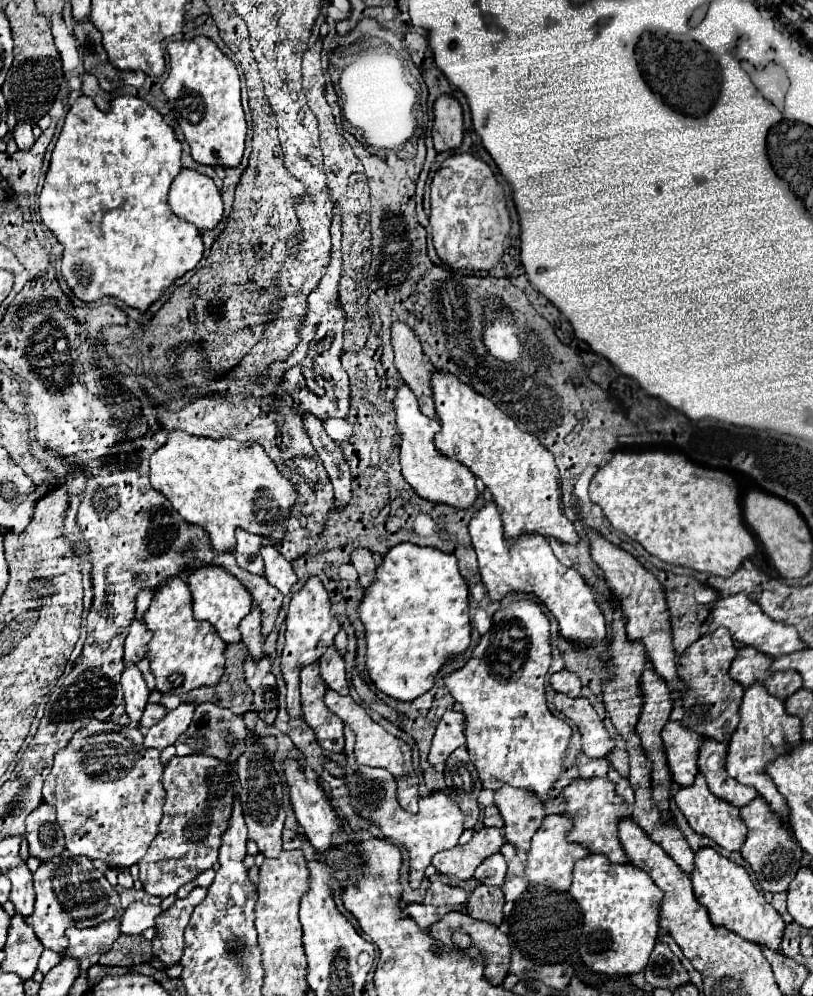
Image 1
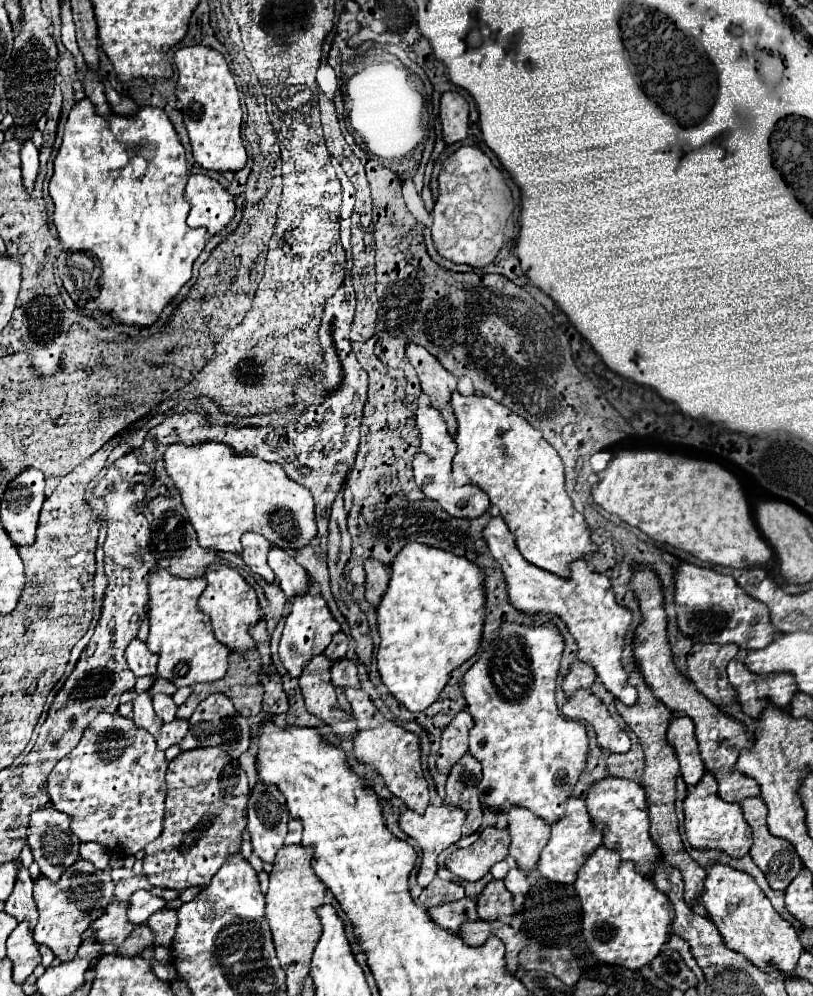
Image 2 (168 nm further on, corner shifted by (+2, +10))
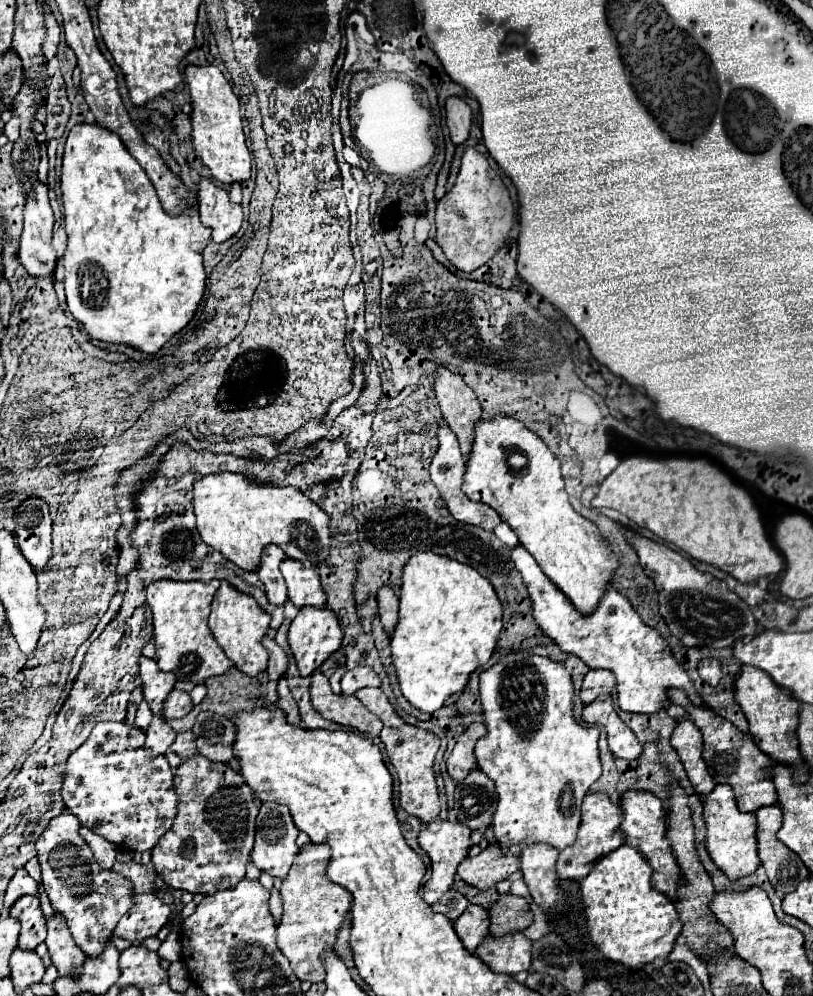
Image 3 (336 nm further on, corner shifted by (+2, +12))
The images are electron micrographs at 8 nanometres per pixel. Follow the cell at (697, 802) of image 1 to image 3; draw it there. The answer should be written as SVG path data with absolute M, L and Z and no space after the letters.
M716 785L714 791L704 797L704 821L708 829L706 849L718 869L732 881L752 875L760 865L756 849L756 817L738 811L730 785Z

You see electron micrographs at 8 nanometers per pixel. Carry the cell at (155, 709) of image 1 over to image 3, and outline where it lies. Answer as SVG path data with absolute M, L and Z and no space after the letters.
M174 689L170 693L170 697L166 699L166 703L164 703L164 717L182 719L182 717L186 717L192 711L192 707L194 707L194 703L192 703L190 695L186 691Z

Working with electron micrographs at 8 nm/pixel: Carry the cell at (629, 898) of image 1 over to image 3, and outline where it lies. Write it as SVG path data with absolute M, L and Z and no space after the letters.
M622 845L602 857L580 883L590 939L600 947L604 957L626 967L652 963L656 957L666 959L682 929L674 901L658 893L650 877L652 867L648 861L634 847Z

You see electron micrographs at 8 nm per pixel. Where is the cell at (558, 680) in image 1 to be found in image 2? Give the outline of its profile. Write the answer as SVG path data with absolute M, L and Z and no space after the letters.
M576 661L570 665L570 669L562 681L562 689L570 697L578 689L590 689L590 685L594 681L596 681L596 671L588 663Z

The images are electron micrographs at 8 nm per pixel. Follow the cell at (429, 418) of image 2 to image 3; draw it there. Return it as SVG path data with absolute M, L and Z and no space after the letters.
M440 427L438 429L438 439L440 439L440 447L432 459L432 465L430 465L430 475L432 475L432 483L438 487L438 491L442 493L442 499L446 501L448 505L448 511L452 513L452 517L456 521L462 521L462 523L468 523L468 525L476 525L476 527L482 527L486 531L494 531L494 527L502 521L488 505L480 505L480 503L474 503L470 501L464 491L462 491L462 481L464 481L464 457L460 453L460 445L456 441L456 435L448 429L448 427Z

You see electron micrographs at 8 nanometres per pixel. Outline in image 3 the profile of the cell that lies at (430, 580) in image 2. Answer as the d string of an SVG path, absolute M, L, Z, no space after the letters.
M416 553L404 567L400 587L400 621L392 635L392 661L398 673L404 697L420 711L434 713L448 703L452 695L460 695L470 675L492 657L502 629L502 605L494 587L476 569L436 553Z

